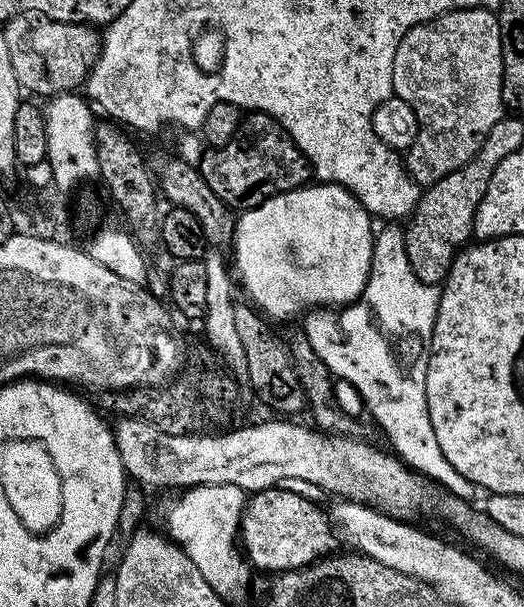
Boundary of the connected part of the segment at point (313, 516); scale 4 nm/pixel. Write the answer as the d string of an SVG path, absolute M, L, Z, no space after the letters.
M282 485L269 487L247 498L242 511L240 547L251 568L258 570L259 567L269 573L295 571L317 559L327 558L340 543L329 514L321 511L312 500L286 489Z

